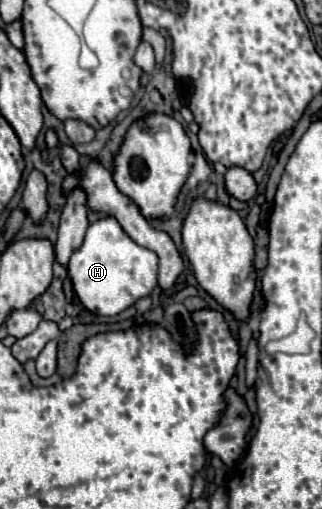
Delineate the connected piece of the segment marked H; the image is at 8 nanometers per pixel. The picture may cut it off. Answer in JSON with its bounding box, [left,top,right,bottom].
[67,217,157,317]

